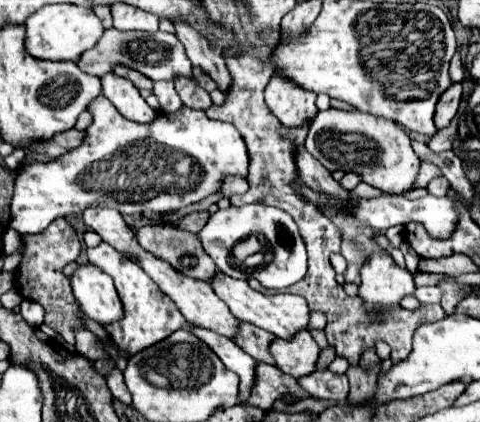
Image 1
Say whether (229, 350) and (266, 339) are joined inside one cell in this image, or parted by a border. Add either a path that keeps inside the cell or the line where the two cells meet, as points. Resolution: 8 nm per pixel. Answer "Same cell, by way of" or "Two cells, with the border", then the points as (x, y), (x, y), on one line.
Two cells, with the border (235, 340), (235, 343), (243, 351), (246, 351), (258, 362)

